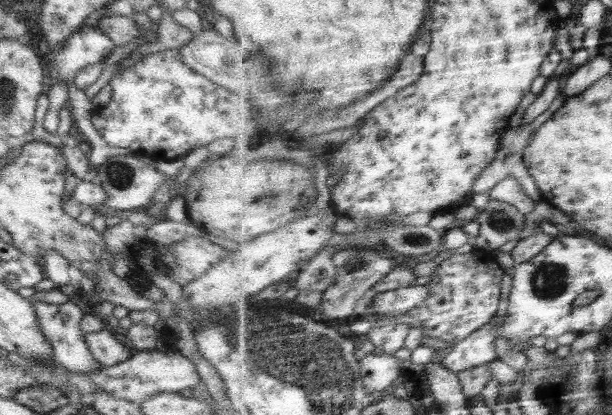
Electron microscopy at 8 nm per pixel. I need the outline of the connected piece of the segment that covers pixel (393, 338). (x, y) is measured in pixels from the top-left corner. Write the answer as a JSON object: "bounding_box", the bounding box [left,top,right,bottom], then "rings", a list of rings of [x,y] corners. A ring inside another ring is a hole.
{"bounding_box":[369,316,413,354],"rings":[[[389,316],[373,318],[375,325],[371,329],[369,340],[373,342],[378,351],[394,354],[405,348],[413,327],[408,322],[391,322],[387,318]]]}

